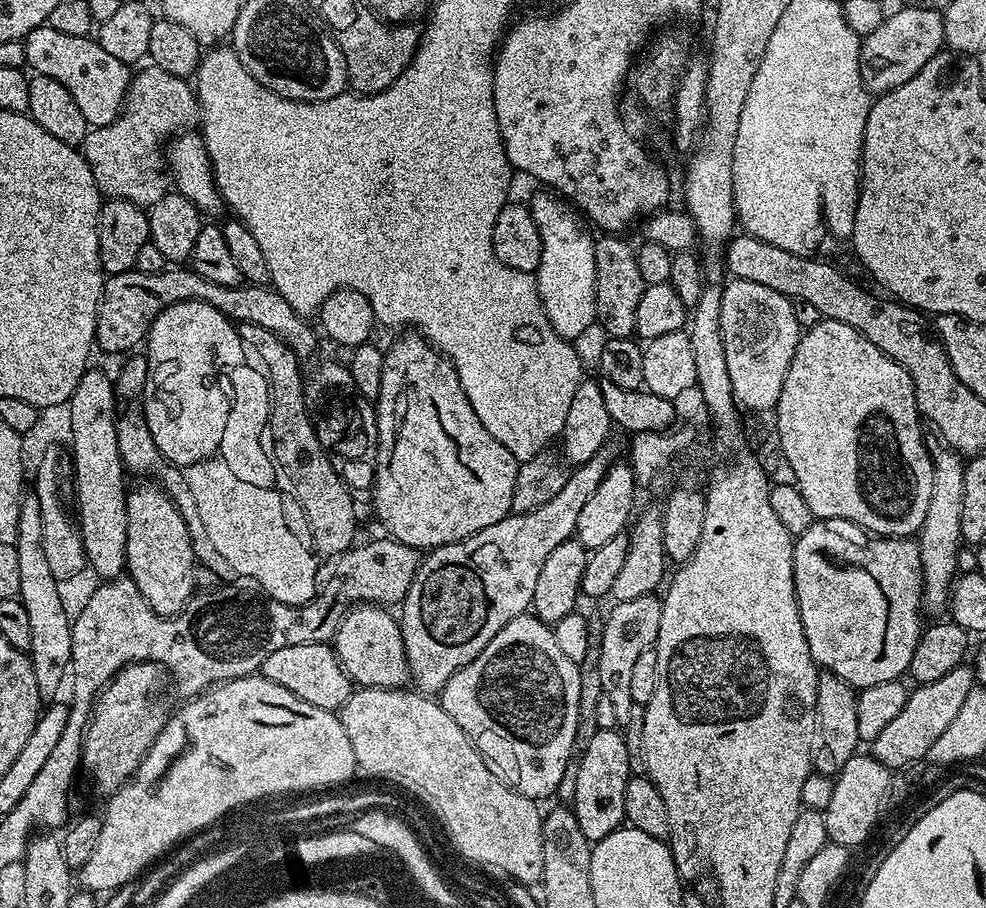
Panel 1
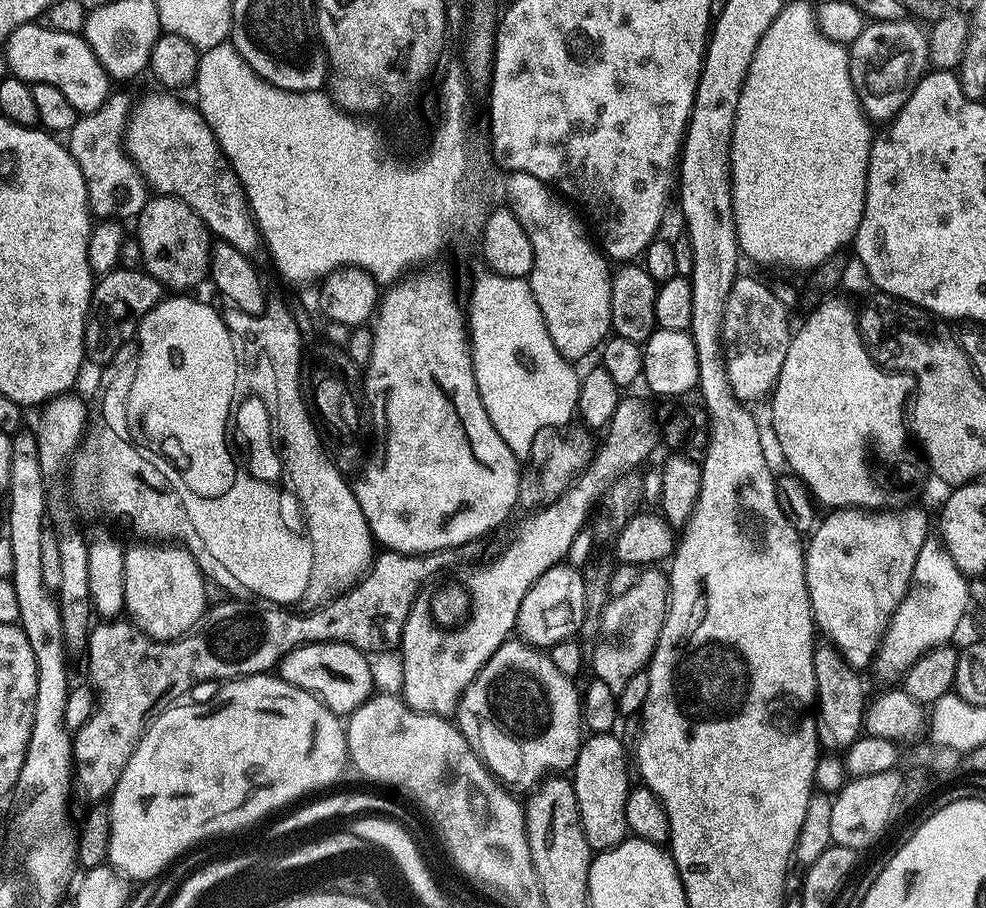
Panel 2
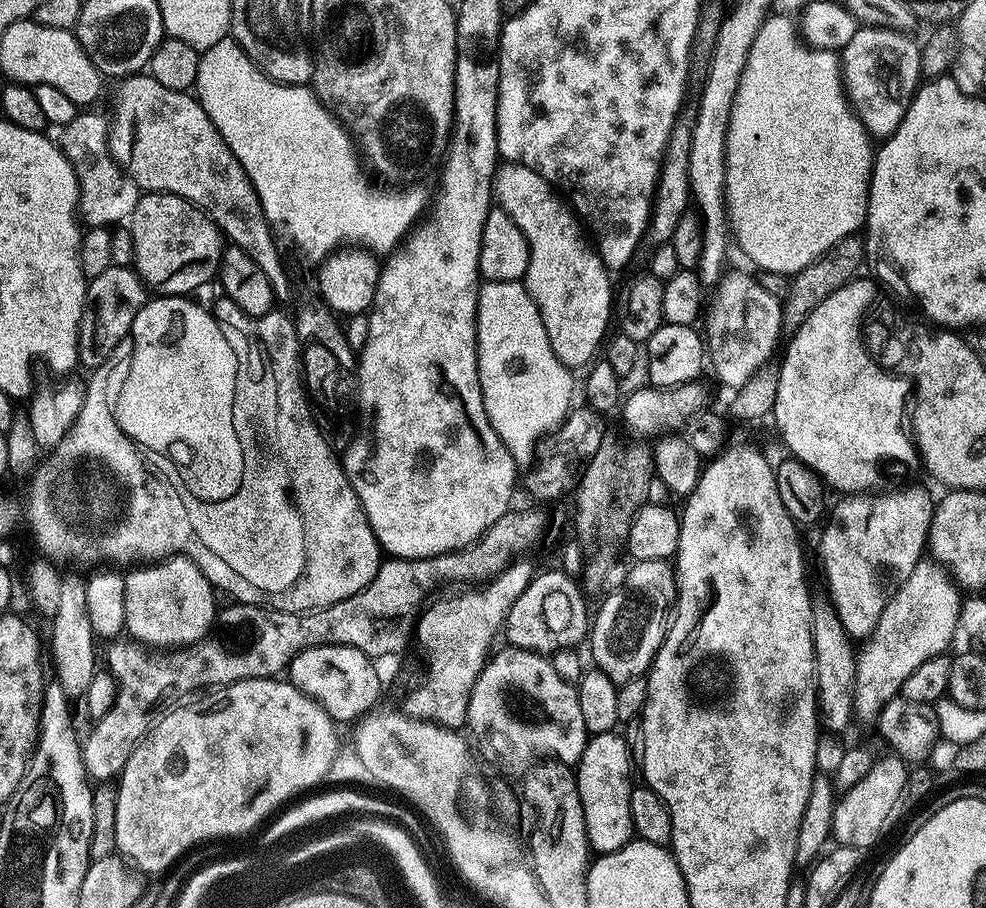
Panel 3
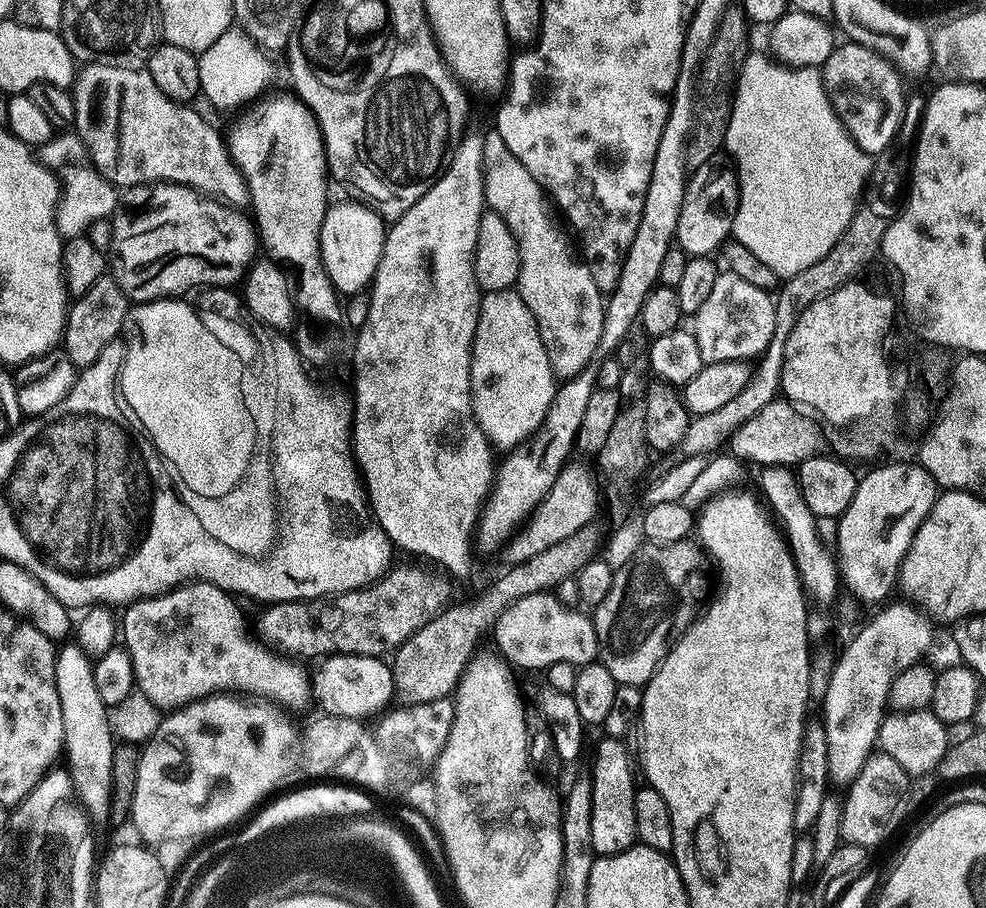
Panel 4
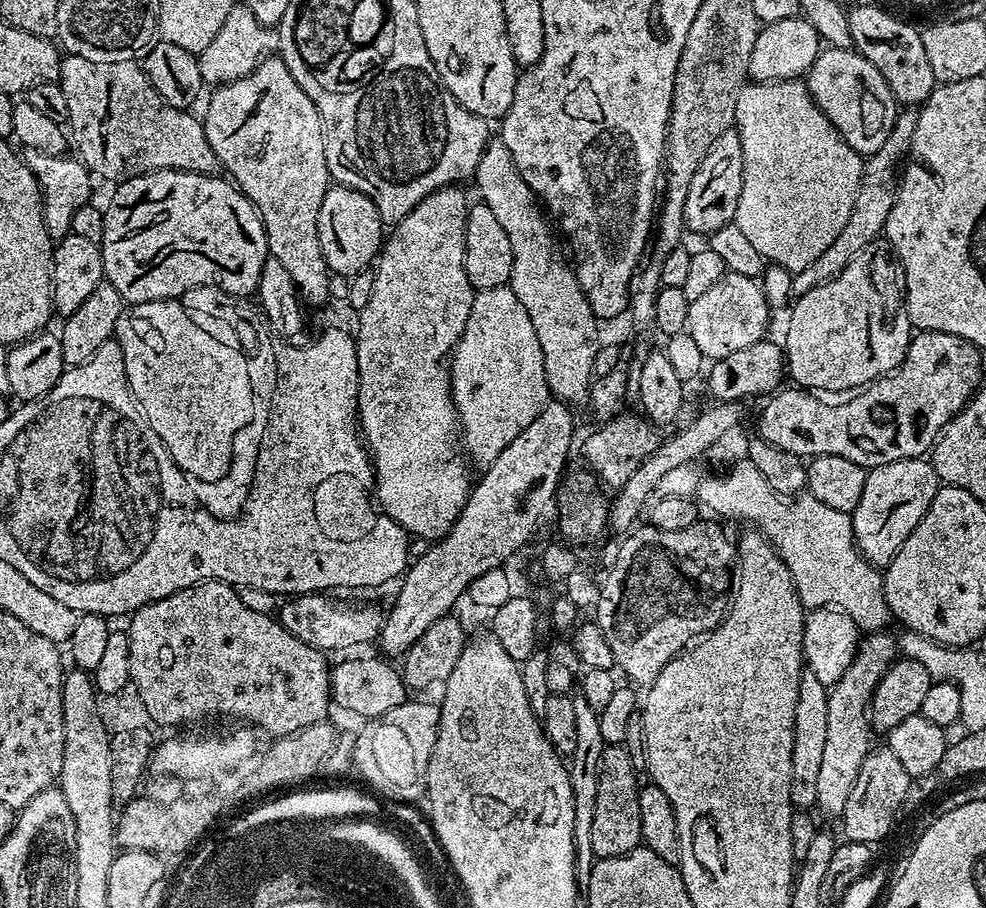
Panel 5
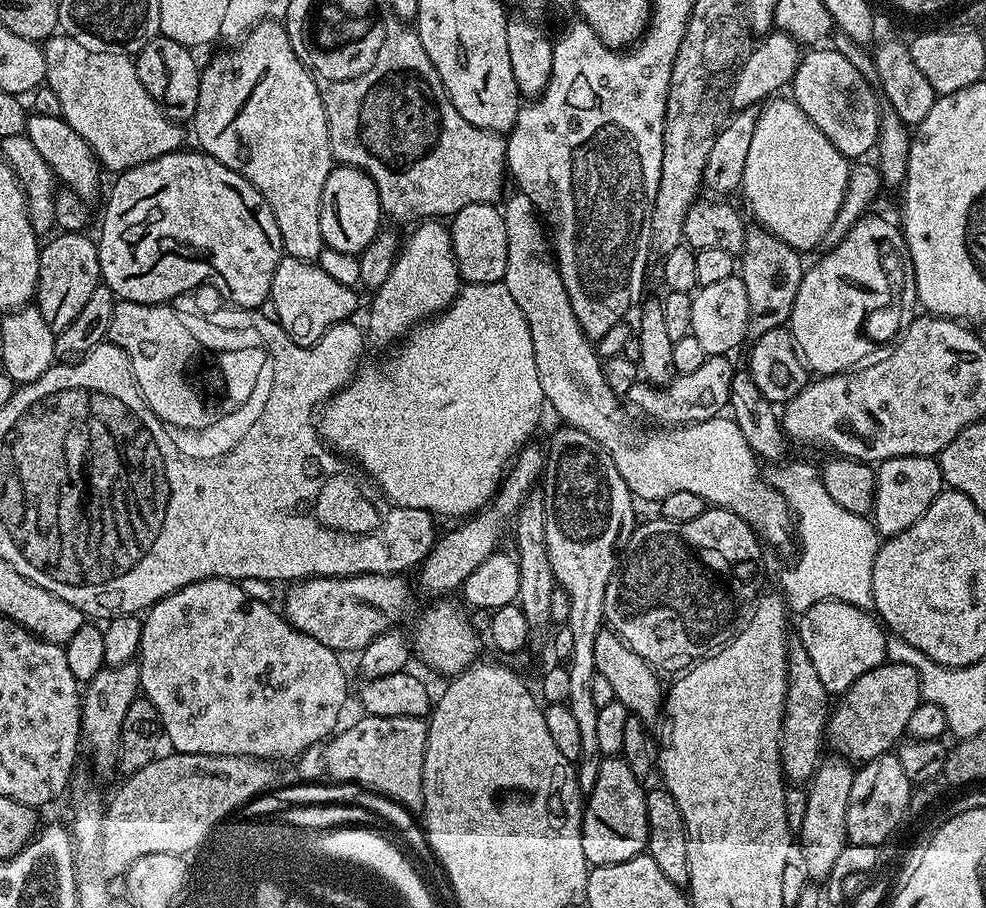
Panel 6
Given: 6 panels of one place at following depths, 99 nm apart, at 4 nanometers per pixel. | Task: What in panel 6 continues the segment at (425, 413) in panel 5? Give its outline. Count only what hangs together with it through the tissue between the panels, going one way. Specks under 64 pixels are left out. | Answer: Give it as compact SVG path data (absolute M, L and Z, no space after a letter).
M429 218L417 223L408 237L403 237L400 251L396 254L394 270L390 278L375 289L372 309L368 312L366 336L369 341L384 344L395 336L407 337L410 329L443 312L456 300L462 281L460 267L456 265L452 249L452 233L444 228L439 219Z

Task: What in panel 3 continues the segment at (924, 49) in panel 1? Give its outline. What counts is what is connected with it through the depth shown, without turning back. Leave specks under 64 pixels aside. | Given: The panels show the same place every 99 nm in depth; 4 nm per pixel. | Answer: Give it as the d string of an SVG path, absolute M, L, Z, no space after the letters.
M860 26L854 38L850 38L850 42L846 42L839 53L840 75L846 99L857 118L864 123L869 136L887 138L902 122L922 80L920 49L921 45L915 44L903 31Z

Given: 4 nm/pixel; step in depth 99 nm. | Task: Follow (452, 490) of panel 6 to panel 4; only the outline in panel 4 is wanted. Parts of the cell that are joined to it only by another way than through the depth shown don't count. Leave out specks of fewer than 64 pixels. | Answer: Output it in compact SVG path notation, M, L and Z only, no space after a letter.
M486 292L480 297L476 340L472 343L472 405L476 420L497 449L512 450L540 427L558 387L534 314L520 293Z

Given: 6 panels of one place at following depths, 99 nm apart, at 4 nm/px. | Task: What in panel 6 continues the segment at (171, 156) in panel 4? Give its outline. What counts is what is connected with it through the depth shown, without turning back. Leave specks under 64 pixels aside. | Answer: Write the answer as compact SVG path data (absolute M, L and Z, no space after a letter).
M57 34L43 41L44 58L46 60L46 87L54 90L58 98L60 116L90 146L97 160L112 174L130 170L134 166L142 166L142 162L150 162L162 154L181 151L184 132L179 123L168 119L168 115L160 109L158 102L146 94L146 86L142 86L142 78L138 78L138 70L133 57L128 54L113 52L95 52L93 48L82 46L74 38Z

